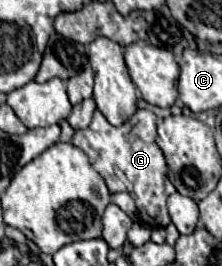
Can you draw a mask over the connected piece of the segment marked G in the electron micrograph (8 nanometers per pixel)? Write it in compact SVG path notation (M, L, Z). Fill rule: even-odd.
M137 109L121 127L113 127L101 111L95 111L87 129L79 129L73 137L73 145L83 149L91 167L105 179L111 193L125 191L137 205L137 217L145 227L167 227L171 223L167 213L167 197L175 191L167 177L167 163L163 151L155 143L157 127L155 115L147 109Z

